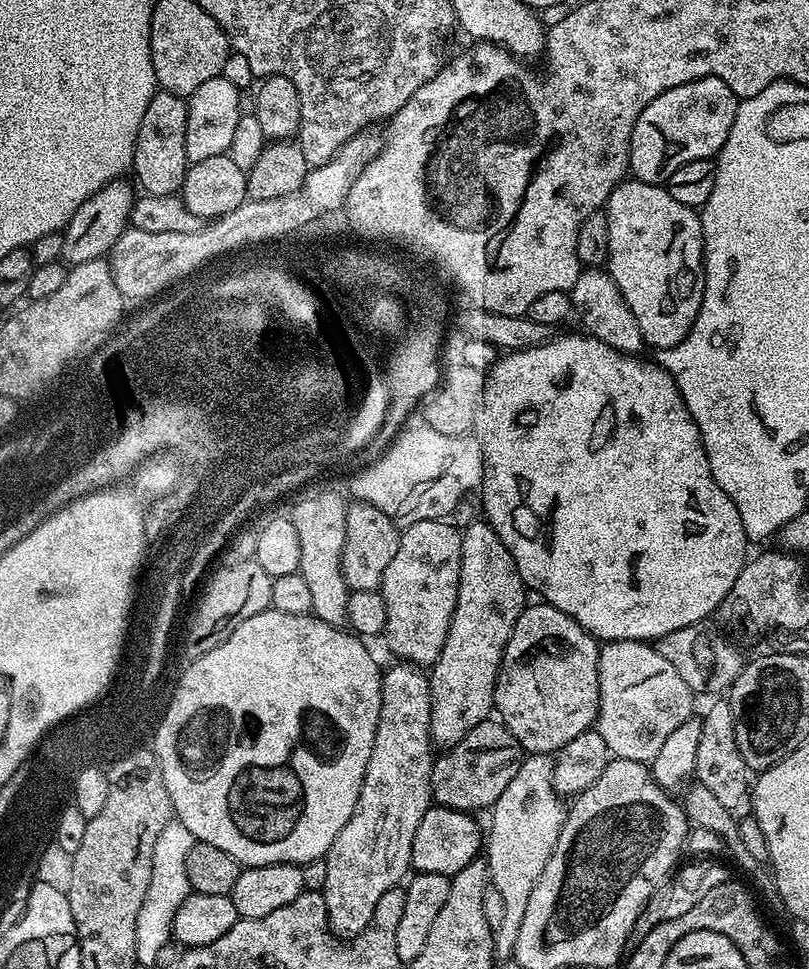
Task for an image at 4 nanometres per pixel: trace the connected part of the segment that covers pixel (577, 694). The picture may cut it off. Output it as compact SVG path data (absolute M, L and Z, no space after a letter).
M536 602L536 605L525 607L520 613L518 622L510 634L508 644L504 648L504 657L500 663L500 672L496 676L496 698L494 701L494 712L499 721L508 728L511 735L520 743L520 747L528 754L556 754L560 748L566 746L568 742L577 738L578 735L591 729L596 722L596 716L600 712L600 687L598 686L598 658L600 657L600 648L597 641L585 628L577 622L571 620L562 610L558 610L552 604Z

